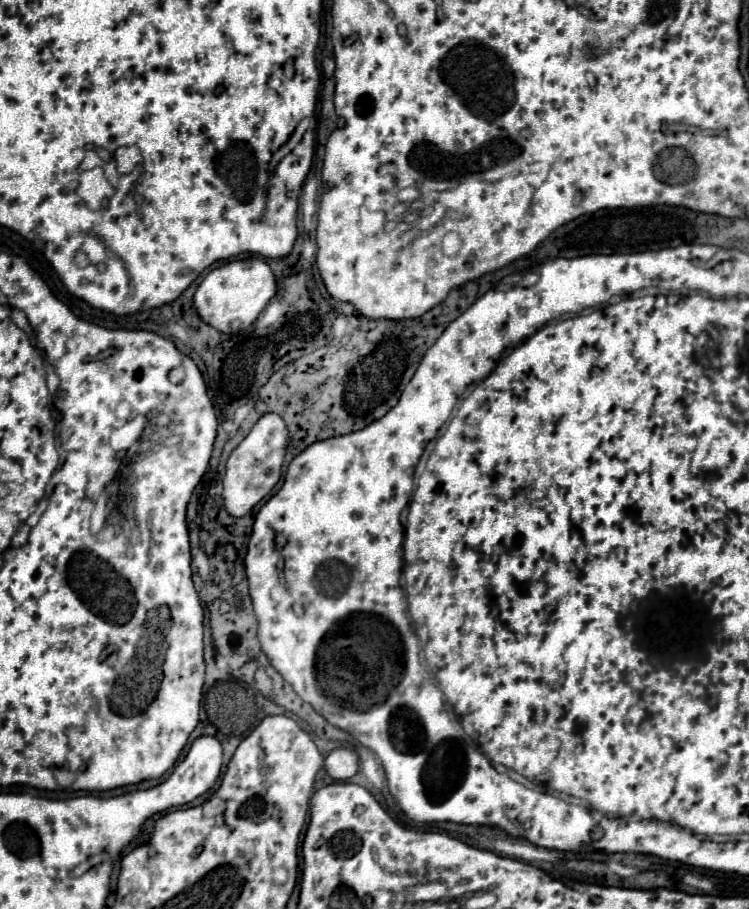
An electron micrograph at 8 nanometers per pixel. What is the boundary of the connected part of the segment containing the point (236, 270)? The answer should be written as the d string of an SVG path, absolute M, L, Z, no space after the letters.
M262 258L232 260L206 274L202 284L194 292L194 306L202 322L216 328L218 332L236 334L254 324L254 320L274 294L276 294L274 274Z

